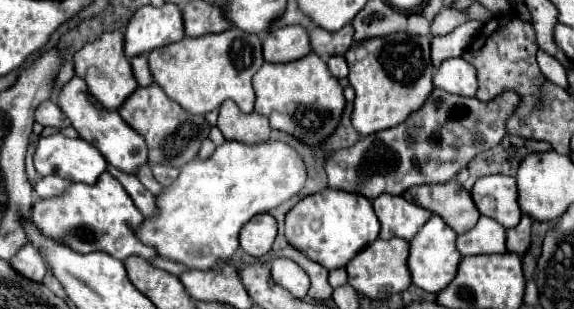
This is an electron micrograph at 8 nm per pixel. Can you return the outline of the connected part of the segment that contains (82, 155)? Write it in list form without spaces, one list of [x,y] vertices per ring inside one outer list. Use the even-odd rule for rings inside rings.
[[[57,133],[51,137],[39,139],[37,151],[35,151],[35,169],[41,175],[59,175],[63,179],[71,179],[73,183],[95,185],[99,175],[103,171],[107,171],[107,161],[95,147],[91,147],[91,143],[87,143],[83,139],[69,139],[61,133]]]

